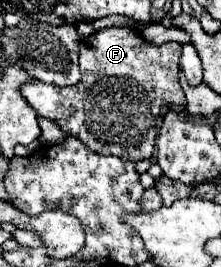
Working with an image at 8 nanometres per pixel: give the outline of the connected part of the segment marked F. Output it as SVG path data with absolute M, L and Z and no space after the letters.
M111 26L93 32L79 44L81 80L75 86L27 82L21 96L43 118L53 120L67 136L79 138L89 150L103 156L119 156L139 162L155 150L157 120L171 108L185 112L185 94L179 84L181 44L149 44L127 26Z

